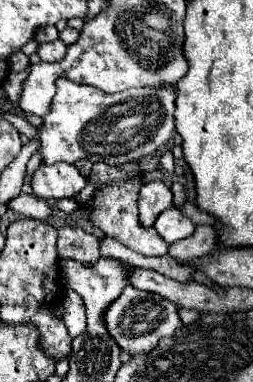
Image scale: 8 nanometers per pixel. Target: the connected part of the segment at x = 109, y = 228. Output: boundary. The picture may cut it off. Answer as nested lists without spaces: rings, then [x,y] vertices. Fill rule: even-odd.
[[[94,164],[92,174],[88,180],[94,180],[98,184],[110,184],[104,186],[102,190],[96,192],[92,206],[90,206],[90,220],[94,226],[98,226],[106,236],[112,236],[126,244],[128,248],[144,254],[144,256],[164,256],[168,252],[168,242],[160,238],[160,234],[154,228],[142,228],[138,224],[138,190],[140,190],[140,180],[134,180],[138,174],[136,164],[124,164],[122,168],[116,166],[106,166],[106,164]]]

